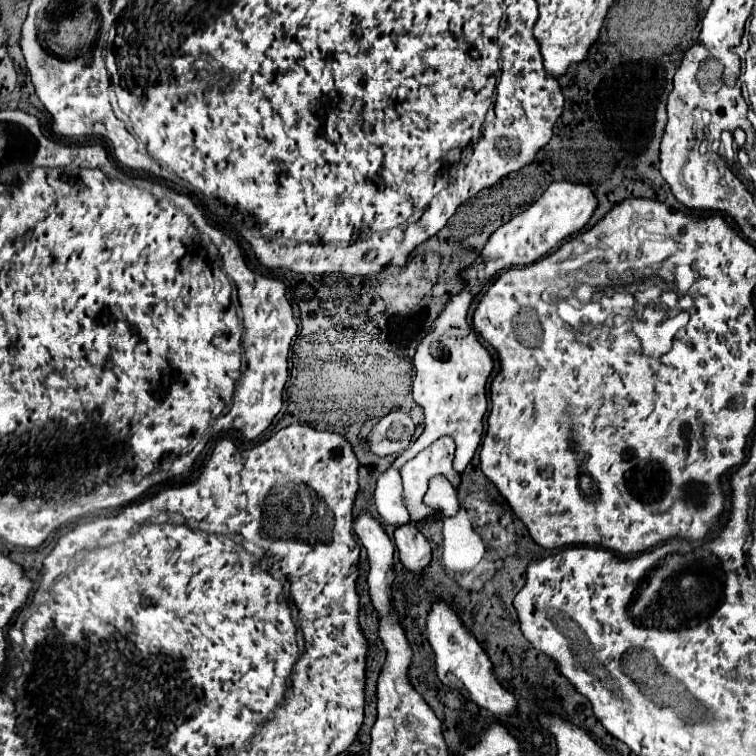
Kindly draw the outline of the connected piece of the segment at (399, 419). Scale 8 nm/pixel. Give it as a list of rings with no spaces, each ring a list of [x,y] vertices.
[[[394,411],[382,417],[372,427],[368,435],[368,445],[370,445],[370,451],[378,457],[398,455],[410,445],[412,435],[414,435],[412,419],[402,411]]]

